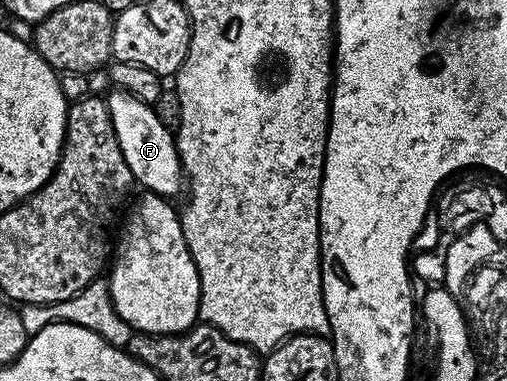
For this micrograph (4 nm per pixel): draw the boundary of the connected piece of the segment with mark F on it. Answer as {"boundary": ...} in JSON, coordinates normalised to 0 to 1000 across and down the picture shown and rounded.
{"boundary":[[[233,234],[213,241],[207,257],[215,307],[223,318],[223,349],[231,349],[231,381],[239,381],[239,402],[247,409],[247,433],[254,433],[260,472],[308,512],[339,517],[349,509],[353,488],[363,488],[365,462],[339,336],[318,328],[300,273],[270,265],[270,255]]]}

